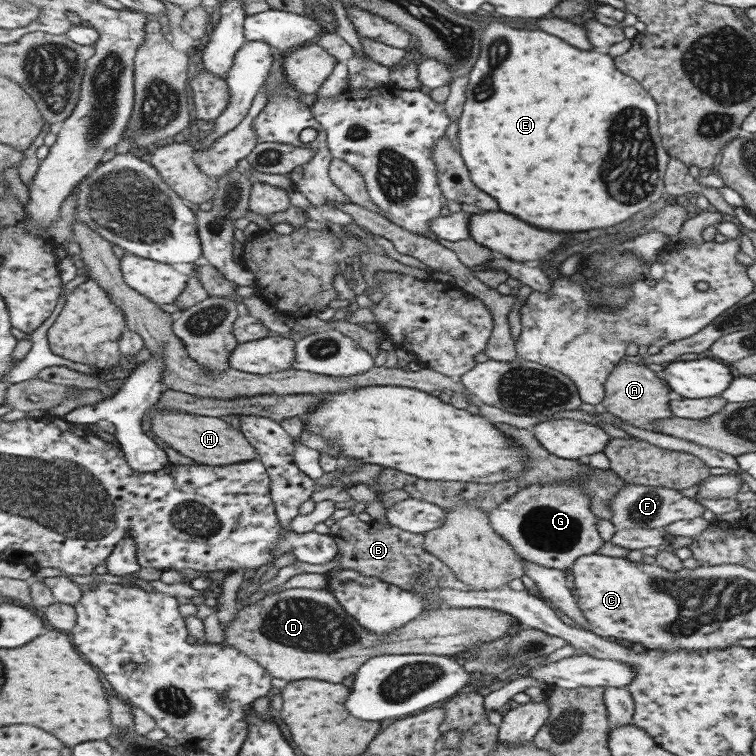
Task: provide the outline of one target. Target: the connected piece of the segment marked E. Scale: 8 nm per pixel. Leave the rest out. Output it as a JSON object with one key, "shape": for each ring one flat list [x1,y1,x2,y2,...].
{"shape":[[495,21,485,24,481,42,479,60,469,74,471,82,467,86,467,102,463,115,458,122,458,138,461,155,470,169,472,180,476,186,483,188,483,192,487,192,499,200,499,208,503,212,515,214,521,220,527,220,529,224,535,224,541,230,571,234,571,232,589,232,595,228,609,228,609,226,619,224,619,222,627,220,629,216,641,212,643,208,651,206,653,202,665,200,663,176,670,158,659,138,655,99,638,81,633,80,633,77,613,68,614,60,611,60,609,55,597,54,595,49,591,52,579,50,579,48,567,44,565,40,561,40,553,34,541,32,541,30,515,30,511,26,505,26,505,24]]}

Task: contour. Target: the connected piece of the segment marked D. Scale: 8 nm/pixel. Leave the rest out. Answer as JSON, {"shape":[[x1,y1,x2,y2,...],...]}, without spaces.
{"shape":[[290,588,240,607,224,631,224,644,262,664,273,678,287,682,303,678,343,682,375,656,422,653,460,658,479,642,497,641,513,626,523,628,516,616,501,610,442,607,435,612,423,611,417,619,394,632,375,634,363,628,327,588]]}

